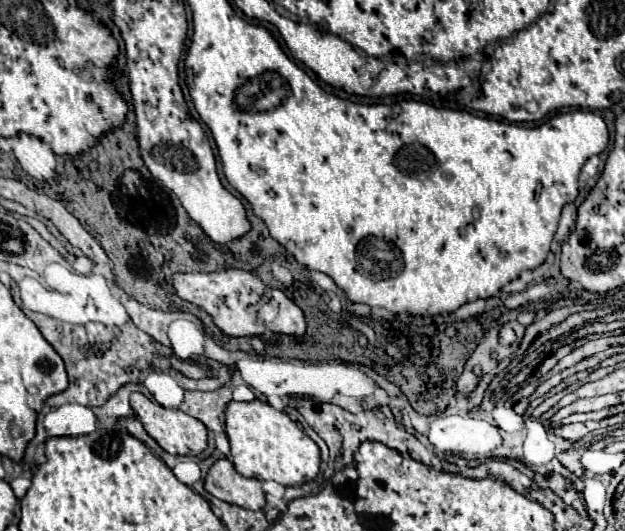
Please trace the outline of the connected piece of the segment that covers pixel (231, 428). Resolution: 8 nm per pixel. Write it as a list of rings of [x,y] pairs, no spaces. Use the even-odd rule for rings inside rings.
[[[236,402],[226,408],[226,436],[230,440],[230,454],[238,474],[256,480],[274,480],[284,486],[300,486],[318,476],[320,450],[288,414],[272,408],[268,402]]]

